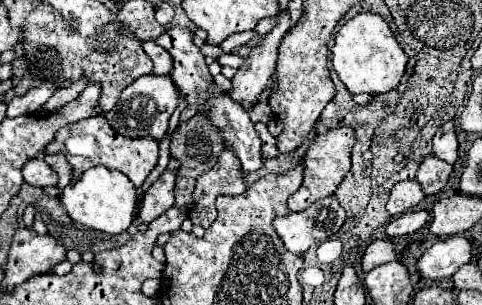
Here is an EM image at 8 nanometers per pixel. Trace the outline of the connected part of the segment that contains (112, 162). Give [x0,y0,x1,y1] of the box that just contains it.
[44,115,158,187]

